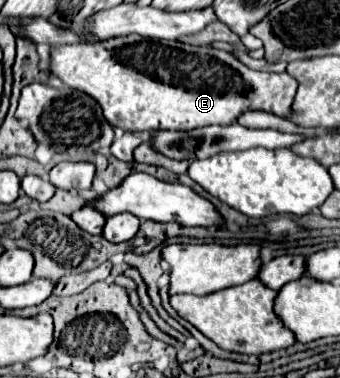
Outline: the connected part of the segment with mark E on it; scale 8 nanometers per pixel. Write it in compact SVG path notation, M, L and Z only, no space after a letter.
M124 36L124 38L112 38L112 40L92 42L92 44L86 42L86 44L54 46L54 48L50 48L48 70L50 70L50 74L58 76L66 86L70 86L74 90L80 90L80 92L86 92L88 96L96 98L98 104L102 106L104 118L112 126L124 128L128 132L136 132L136 130L150 130L150 132L152 130L192 130L192 128L202 128L202 126L210 126L210 124L224 126L224 124L236 122L236 118L246 110L266 110L266 112L272 112L276 116L286 118L290 114L290 106L292 106L292 100L296 96L296 90L298 90L298 82L288 72L282 72L282 74L258 72L258 70L252 70L252 68L244 66L242 62L238 62L230 52L224 52L224 50L218 50L218 48L212 48L212 46L188 46L188 44L182 44L182 42L176 42L176 40L152 40L152 38L142 38L142 36Z

